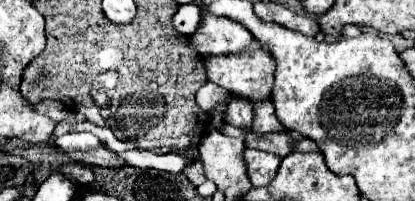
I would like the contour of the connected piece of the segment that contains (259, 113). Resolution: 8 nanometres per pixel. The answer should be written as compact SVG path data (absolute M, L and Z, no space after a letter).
M270 99L264 101L250 101L254 107L254 123L252 129L256 133L276 133L282 131L280 121L274 115L274 105L270 103Z

